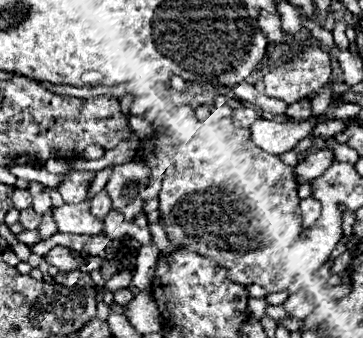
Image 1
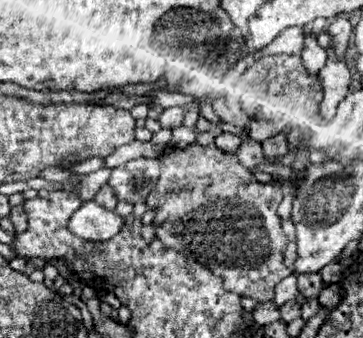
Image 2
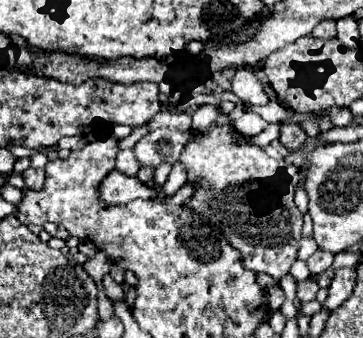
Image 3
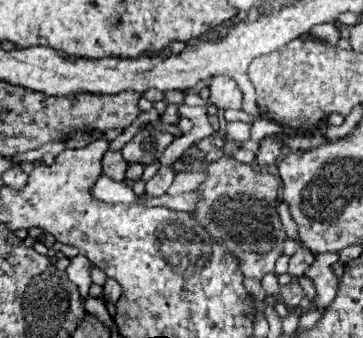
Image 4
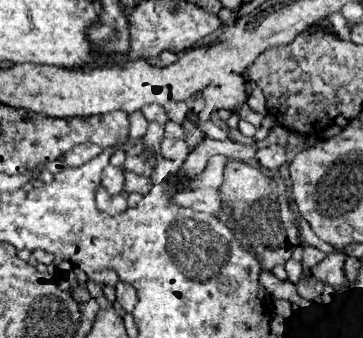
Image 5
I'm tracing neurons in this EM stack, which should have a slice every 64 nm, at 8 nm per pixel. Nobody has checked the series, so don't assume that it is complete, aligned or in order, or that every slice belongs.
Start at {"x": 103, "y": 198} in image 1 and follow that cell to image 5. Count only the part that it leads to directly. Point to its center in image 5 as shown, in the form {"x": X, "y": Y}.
{"x": 113, "y": 178}

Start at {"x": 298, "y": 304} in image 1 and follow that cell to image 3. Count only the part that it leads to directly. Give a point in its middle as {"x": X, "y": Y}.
{"x": 307, "y": 291}

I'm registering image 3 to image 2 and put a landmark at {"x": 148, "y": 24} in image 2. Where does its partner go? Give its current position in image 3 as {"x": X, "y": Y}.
{"x": 189, "y": 1}

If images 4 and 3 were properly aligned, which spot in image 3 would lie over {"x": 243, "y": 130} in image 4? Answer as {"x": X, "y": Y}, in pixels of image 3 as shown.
{"x": 260, "y": 125}

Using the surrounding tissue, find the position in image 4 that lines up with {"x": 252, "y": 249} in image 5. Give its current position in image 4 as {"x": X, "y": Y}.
{"x": 240, "y": 250}

